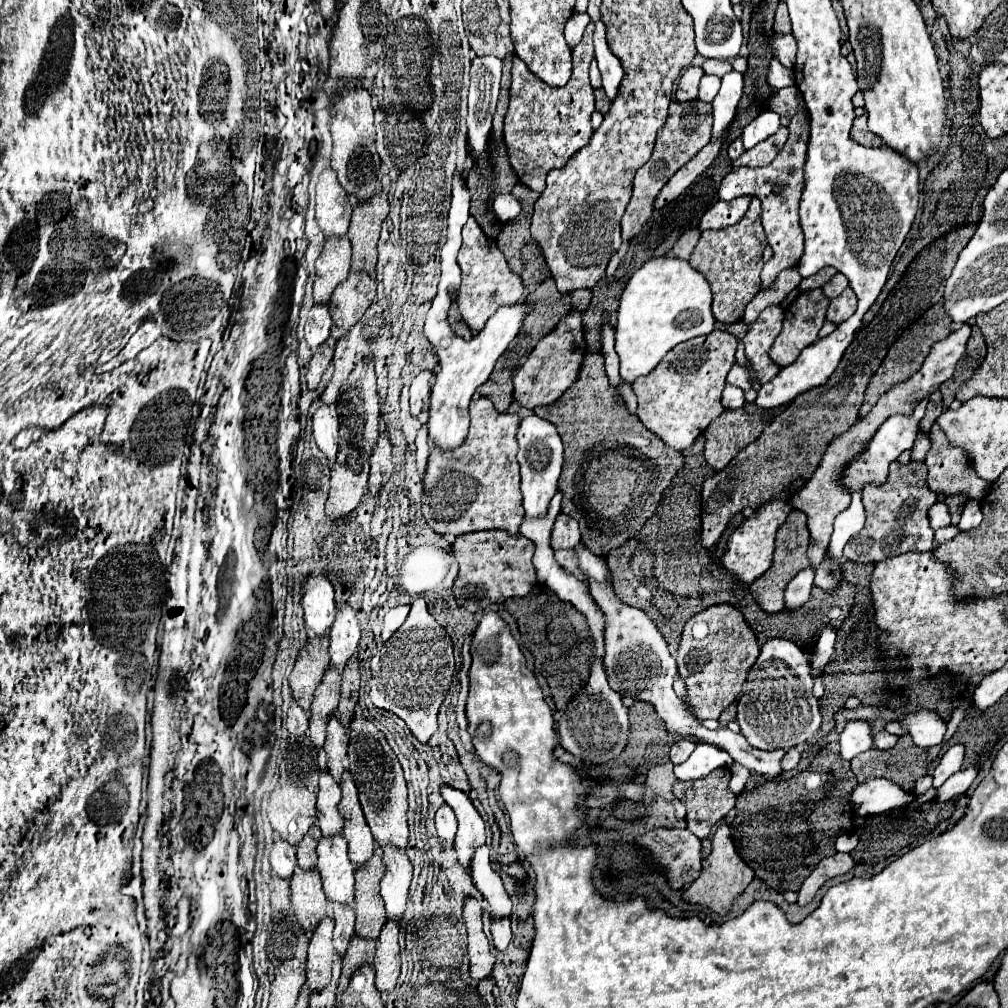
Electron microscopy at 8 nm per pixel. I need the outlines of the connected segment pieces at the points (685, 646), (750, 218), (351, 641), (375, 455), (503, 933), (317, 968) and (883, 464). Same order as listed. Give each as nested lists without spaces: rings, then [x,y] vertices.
[[[720,603],[696,613],[686,621],[678,647],[678,675],[686,685],[686,703],[698,719],[718,719],[720,713],[738,697],[748,671],[760,653],[756,635],[732,605]]]
[[[752,199],[748,213],[740,223],[722,229],[722,231],[704,231],[700,243],[696,245],[690,265],[696,271],[704,273],[712,293],[712,313],[720,323],[736,323],[744,317],[744,307],[752,301],[752,297],[760,291],[760,271],[762,271],[762,253],[766,249],[766,235],[760,223],[760,199]]]
[[[348,603],[338,605],[338,613],[332,623],[332,629],[328,631],[328,639],[330,639],[332,665],[338,667],[338,671],[342,671],[346,661],[356,653],[360,641],[360,625],[356,619],[356,609],[352,609]]]
[[[388,431],[380,433],[378,441],[376,441],[376,447],[372,449],[372,455],[370,455],[370,489],[368,493],[378,497],[384,481],[390,479],[390,473],[392,473],[392,461],[390,461],[390,437],[388,437]]]
[[[492,915],[490,933],[492,933],[492,941],[494,941],[496,949],[498,949],[498,951],[506,951],[510,939],[512,939],[512,933],[510,933],[510,917],[500,917],[500,919],[496,919],[496,917]]]
[[[324,917],[316,927],[308,943],[308,963],[306,963],[306,983],[310,991],[318,991],[330,983],[330,965],[334,959],[332,947],[332,917]]]
[[[928,399],[920,401],[916,405],[916,409],[912,411],[912,415],[894,415],[889,417],[878,429],[874,437],[870,439],[870,443],[866,445],[866,449],[862,453],[858,453],[852,461],[848,461],[846,469],[844,469],[844,477],[842,477],[842,483],[844,487],[850,491],[850,493],[856,493],[856,491],[862,491],[864,485],[884,485],[886,479],[888,479],[888,465],[892,461],[896,461],[900,457],[902,451],[906,449],[912,449],[914,445],[914,439],[918,435],[918,423],[920,419],[924,417],[924,411],[926,411],[926,403]]]

